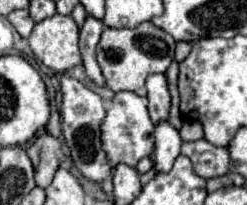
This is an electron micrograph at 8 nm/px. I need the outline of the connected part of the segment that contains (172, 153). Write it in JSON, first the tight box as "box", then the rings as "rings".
{"box":[154,120,182,172],"rings":[[[168,120],[158,122],[154,134],[156,134],[154,168],[156,168],[156,172],[168,172],[172,168],[176,156],[180,154],[182,138],[180,138],[178,130]]]}

